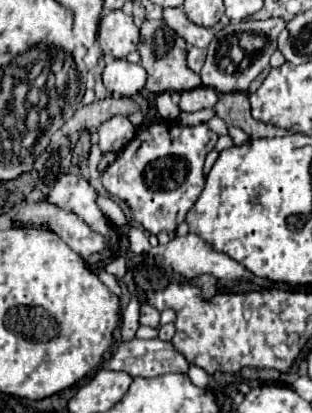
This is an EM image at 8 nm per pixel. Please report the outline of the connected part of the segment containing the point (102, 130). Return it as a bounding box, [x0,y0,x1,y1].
[99,116,135,154]

